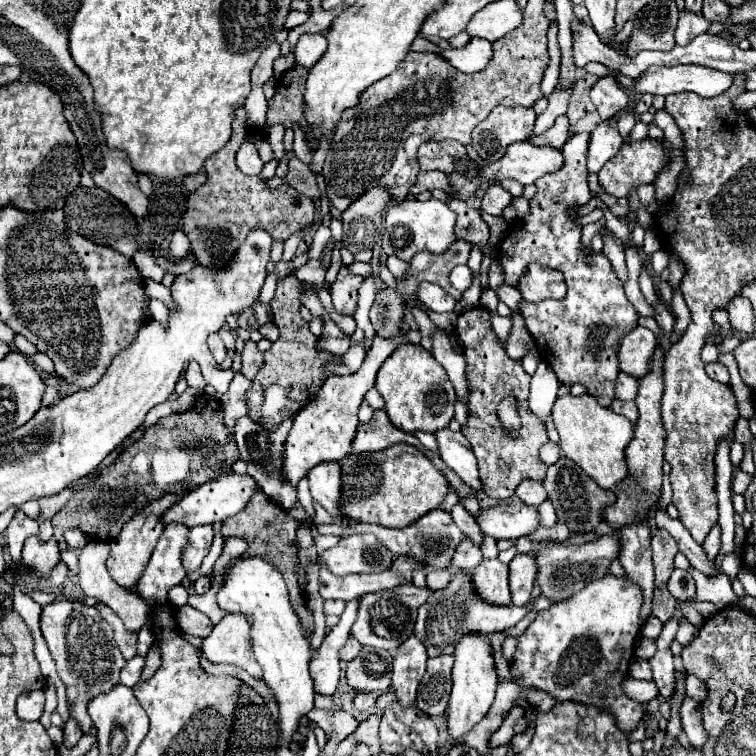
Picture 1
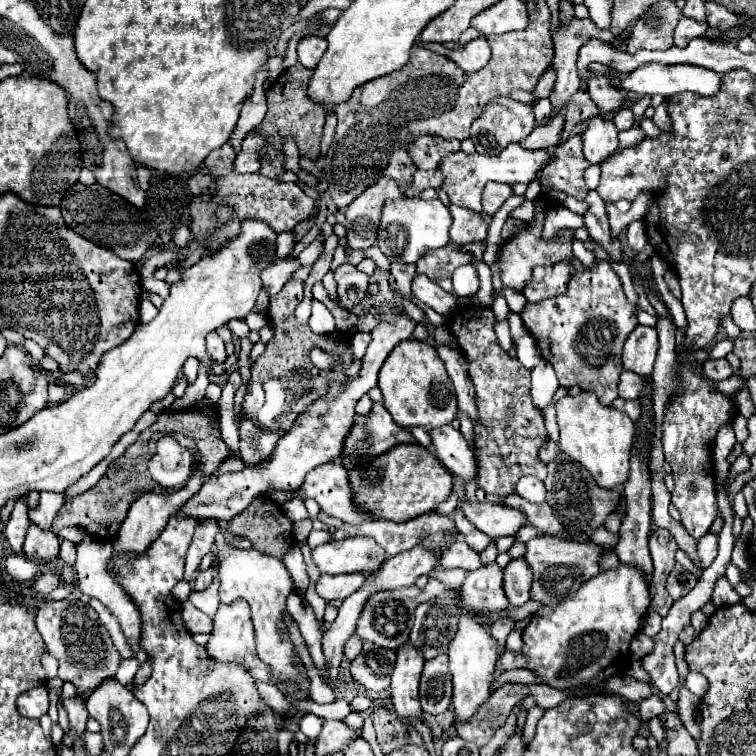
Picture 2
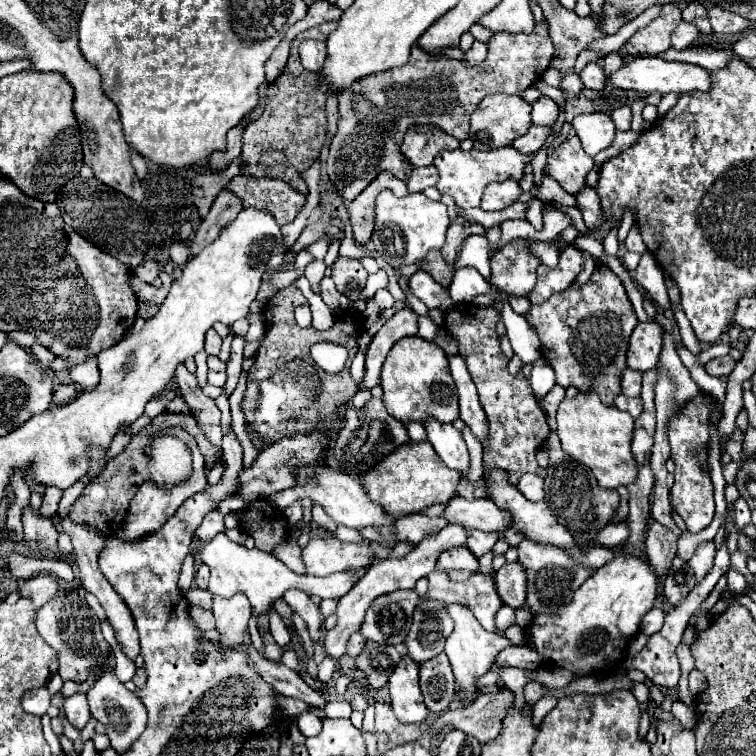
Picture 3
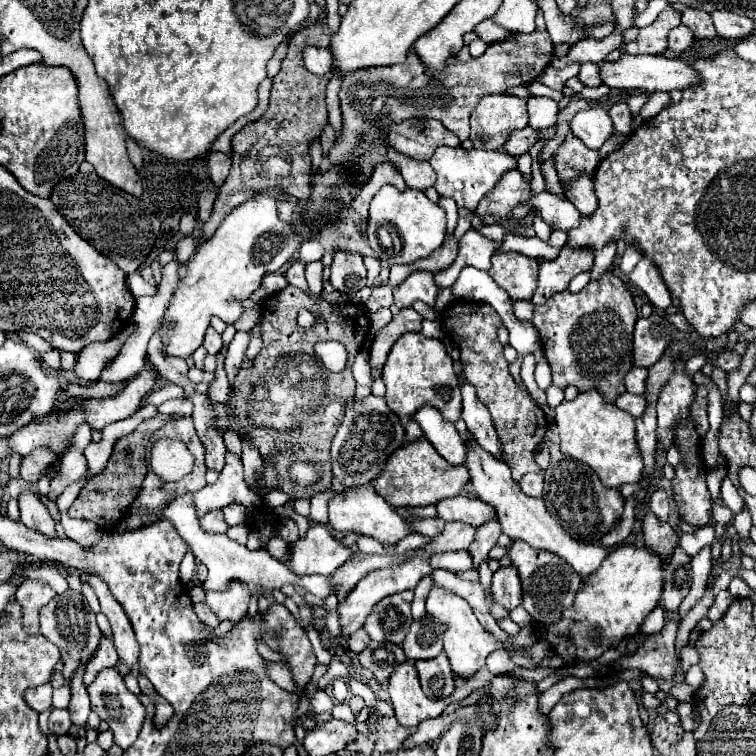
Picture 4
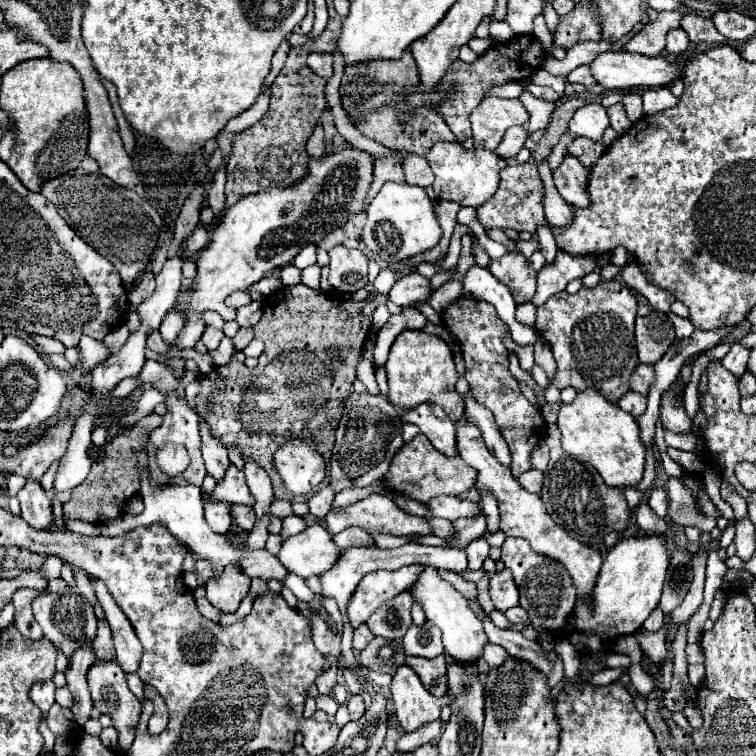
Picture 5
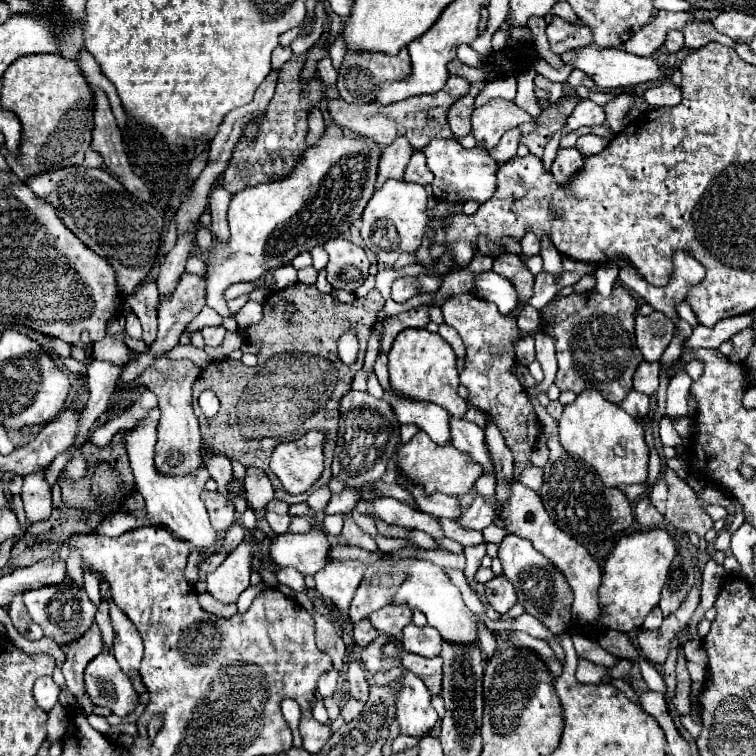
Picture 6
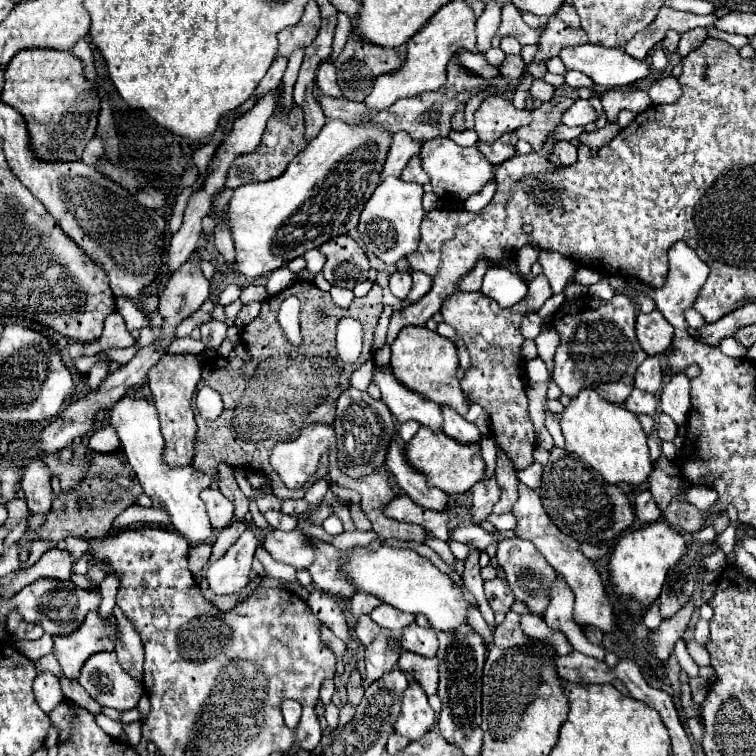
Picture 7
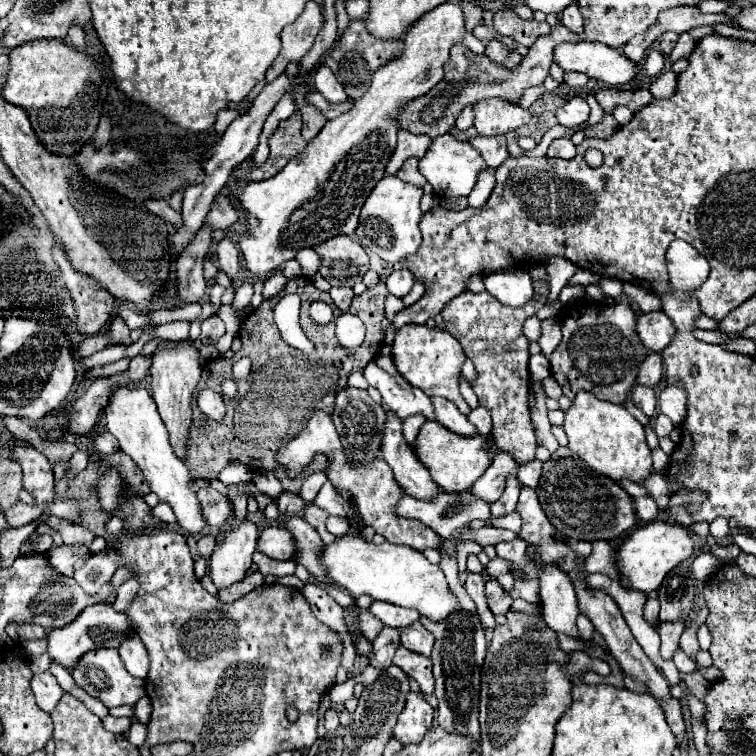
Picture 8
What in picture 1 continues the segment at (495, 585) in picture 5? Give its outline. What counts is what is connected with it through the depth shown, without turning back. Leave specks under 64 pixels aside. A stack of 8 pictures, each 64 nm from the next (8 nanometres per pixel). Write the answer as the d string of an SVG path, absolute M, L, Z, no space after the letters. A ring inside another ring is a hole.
M518 554L510 564L510 592L512 592L512 604L526 606L530 602L530 592L536 578L536 562L532 554Z

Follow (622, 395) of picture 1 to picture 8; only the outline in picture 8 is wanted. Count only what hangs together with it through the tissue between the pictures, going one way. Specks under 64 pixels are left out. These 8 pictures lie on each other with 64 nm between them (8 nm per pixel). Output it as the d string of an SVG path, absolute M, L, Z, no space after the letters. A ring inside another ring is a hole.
M650 352L640 366L636 380L638 384L644 384L644 386L656 386L660 378L662 378L662 354Z

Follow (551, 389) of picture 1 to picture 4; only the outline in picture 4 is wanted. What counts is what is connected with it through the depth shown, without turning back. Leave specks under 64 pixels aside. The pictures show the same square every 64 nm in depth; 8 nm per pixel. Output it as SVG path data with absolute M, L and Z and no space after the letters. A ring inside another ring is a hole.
M538 362L536 364L536 372L534 372L534 378L536 378L536 384L542 388L542 390L546 390L548 386L550 386L550 366L548 366L548 362Z

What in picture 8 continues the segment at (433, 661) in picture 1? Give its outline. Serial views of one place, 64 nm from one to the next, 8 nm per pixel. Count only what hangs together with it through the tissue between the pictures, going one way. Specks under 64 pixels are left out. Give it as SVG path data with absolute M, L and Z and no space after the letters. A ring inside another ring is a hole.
M398 646L396 656L394 656L394 664L400 666L410 678L414 678L420 684L420 690L424 694L432 694L434 692L434 678L432 678L432 660L424 658L416 652L406 650L404 646Z

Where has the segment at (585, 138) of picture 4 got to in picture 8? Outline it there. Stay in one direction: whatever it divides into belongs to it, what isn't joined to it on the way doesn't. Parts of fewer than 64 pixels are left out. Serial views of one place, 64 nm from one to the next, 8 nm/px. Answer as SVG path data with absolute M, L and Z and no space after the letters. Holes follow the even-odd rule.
M580 96L570 98L564 106L560 106L556 110L558 124L562 124L562 126L578 126L588 120L588 114L590 114L590 108L588 108L586 100Z

